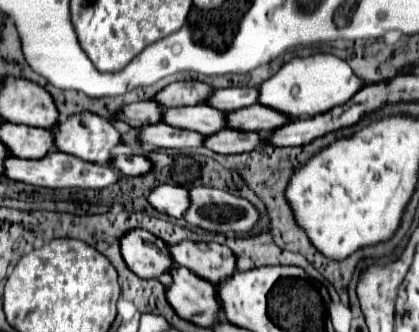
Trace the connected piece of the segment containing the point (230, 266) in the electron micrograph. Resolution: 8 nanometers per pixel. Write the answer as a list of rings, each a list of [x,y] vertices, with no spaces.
[[[184,241],[170,247],[172,259],[196,273],[202,279],[208,279],[214,285],[220,285],[236,273],[236,255],[220,243],[192,243]]]

